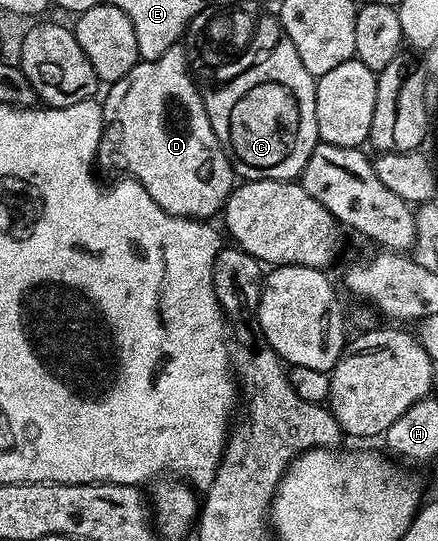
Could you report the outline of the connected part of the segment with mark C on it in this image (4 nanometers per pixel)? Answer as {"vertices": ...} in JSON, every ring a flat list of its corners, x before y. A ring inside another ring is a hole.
{"vertices":[[286,37,278,41,278,49,270,49,270,57,266,57,258,69,250,69,246,77,238,77,234,85,226,84,222,93,214,93,214,97,210,97,206,114,212,123,212,131,216,131,216,139,221,143,235,174,242,181,298,181,301,178,312,151,320,144,315,84,316,79,308,67,300,63,300,55,296,55,292,39]]}

